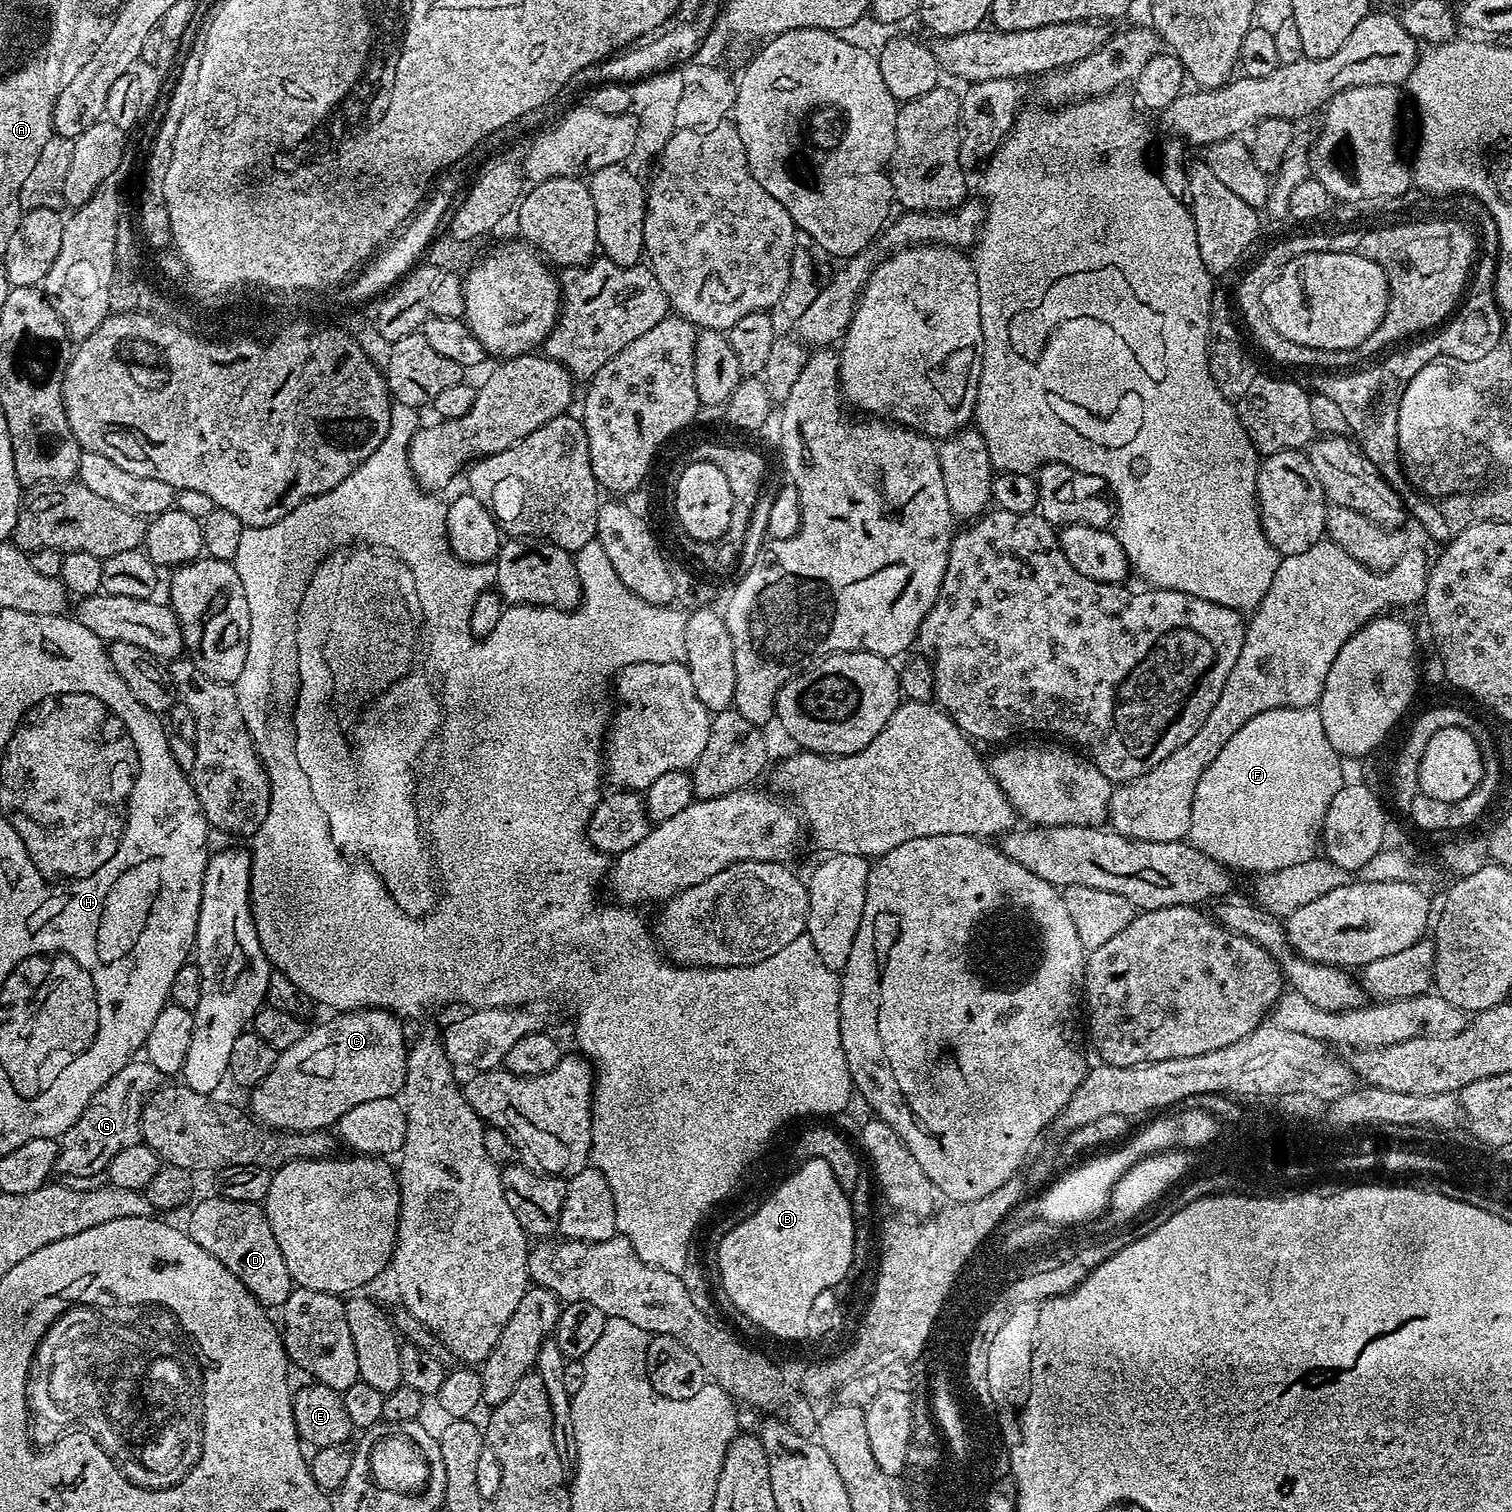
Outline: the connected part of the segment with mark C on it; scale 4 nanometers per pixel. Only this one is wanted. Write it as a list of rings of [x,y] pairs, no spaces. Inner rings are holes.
[[[366,1008],[355,1012],[345,1012],[343,1014],[333,1015],[333,1020],[328,1020],[325,1024],[320,1024],[317,1028],[309,1027],[305,1031],[302,1042],[298,1042],[298,1046],[290,1046],[290,1050],[279,1053],[276,1058],[276,1064],[272,1067],[272,1072],[262,1083],[255,1085],[251,1089],[252,1108],[250,1112],[257,1121],[263,1122],[267,1127],[277,1130],[287,1130],[289,1132],[310,1132],[313,1130],[324,1130],[335,1125],[342,1114],[346,1114],[346,1110],[350,1110],[354,1106],[358,1106],[358,1102],[370,1102],[370,1098],[392,1098],[395,1092],[399,1093],[404,1087],[404,1075],[408,1069],[408,1053],[409,1049],[404,1048],[404,1028],[401,1017],[387,1011],[383,1008]]]

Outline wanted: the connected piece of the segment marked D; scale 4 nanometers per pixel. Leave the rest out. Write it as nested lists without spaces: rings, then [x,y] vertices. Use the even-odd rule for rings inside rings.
[[[215,1194],[209,1195],[209,1200],[204,1200],[188,1216],[186,1231],[202,1250],[206,1250],[209,1256],[218,1258],[238,1282],[250,1295],[254,1297],[265,1309],[284,1305],[288,1301],[294,1287],[290,1270],[286,1270],[286,1258],[282,1258],[282,1250],[278,1250],[278,1242],[274,1239],[274,1230],[270,1230],[267,1211],[259,1204],[247,1204],[246,1202],[234,1202],[223,1199]]]

